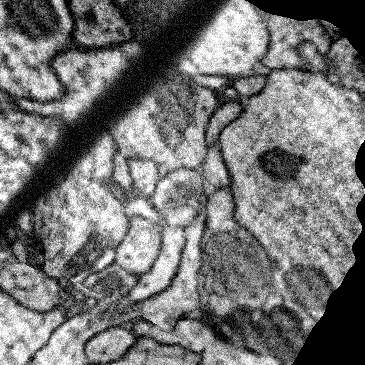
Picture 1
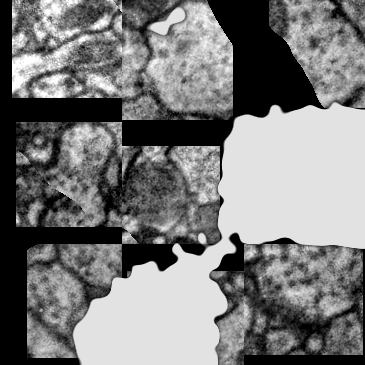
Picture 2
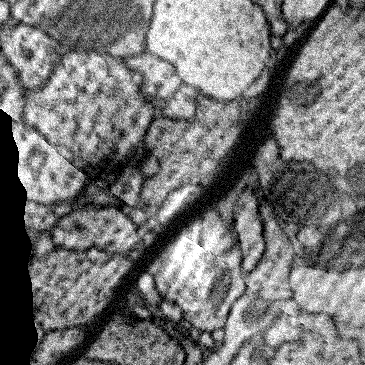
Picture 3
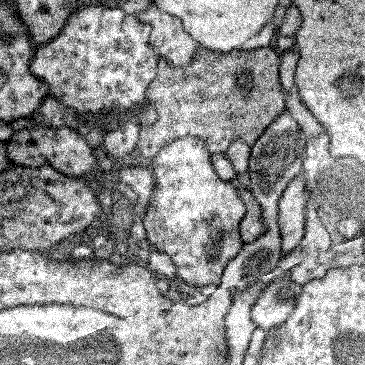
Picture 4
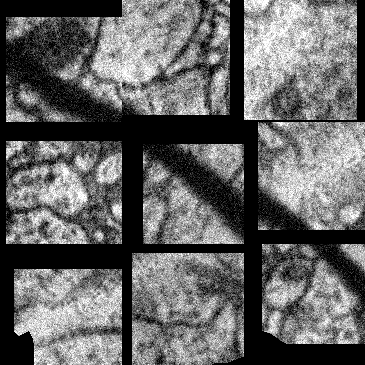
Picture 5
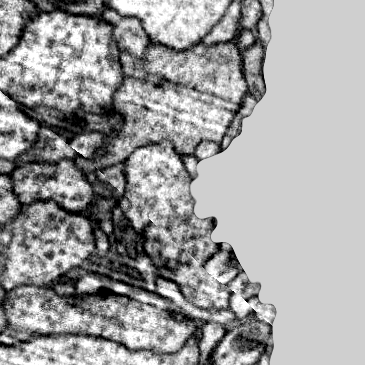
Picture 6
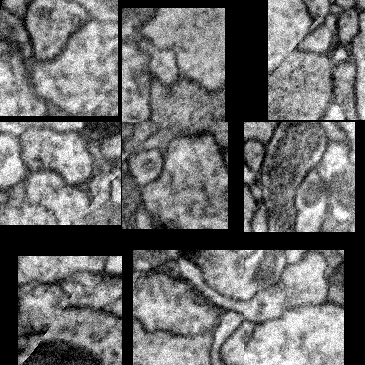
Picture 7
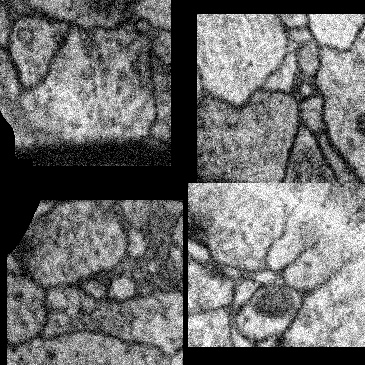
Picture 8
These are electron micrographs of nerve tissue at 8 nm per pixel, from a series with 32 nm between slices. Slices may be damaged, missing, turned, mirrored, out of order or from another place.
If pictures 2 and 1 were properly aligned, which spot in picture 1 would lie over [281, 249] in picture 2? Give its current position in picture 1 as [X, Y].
[83, 79]

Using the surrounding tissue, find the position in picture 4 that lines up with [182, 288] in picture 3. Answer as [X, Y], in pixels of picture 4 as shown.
[175, 242]

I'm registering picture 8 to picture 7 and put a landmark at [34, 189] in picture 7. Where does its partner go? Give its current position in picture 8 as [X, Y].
[69, 215]

